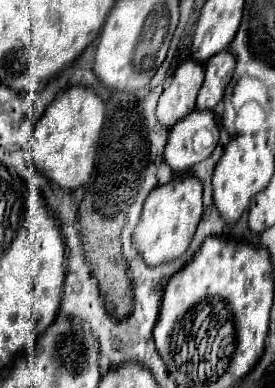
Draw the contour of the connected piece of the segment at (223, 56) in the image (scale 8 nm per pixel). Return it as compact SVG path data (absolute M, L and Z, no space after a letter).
M223 50L215 54L205 64L205 82L197 96L197 110L215 110L215 106L221 102L223 92L227 84L233 78L235 70L235 58L229 50Z

